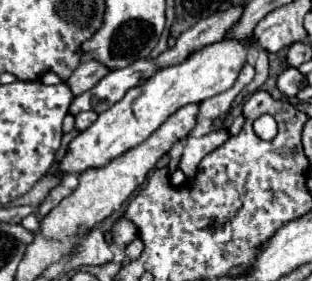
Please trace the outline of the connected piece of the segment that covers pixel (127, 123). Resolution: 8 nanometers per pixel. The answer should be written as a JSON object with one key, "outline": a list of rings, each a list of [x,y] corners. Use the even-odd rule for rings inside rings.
{"outline":[[[219,40],[191,54],[183,64],[163,68],[155,76],[145,80],[145,84],[131,88],[117,104],[101,112],[95,124],[79,132],[73,142],[69,142],[69,150],[57,164],[57,170],[63,174],[81,174],[89,168],[101,168],[123,152],[145,142],[179,108],[187,104],[199,104],[205,98],[229,90],[241,66],[247,62],[247,52],[253,44],[255,42],[243,44],[239,40]]]}

